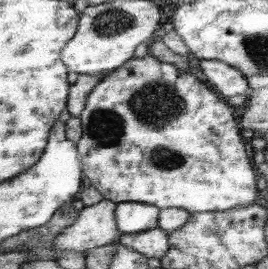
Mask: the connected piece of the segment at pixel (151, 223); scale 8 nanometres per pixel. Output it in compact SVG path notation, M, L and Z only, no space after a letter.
M124 202L117 204L116 221L122 234L137 234L160 227L161 209L152 204Z

